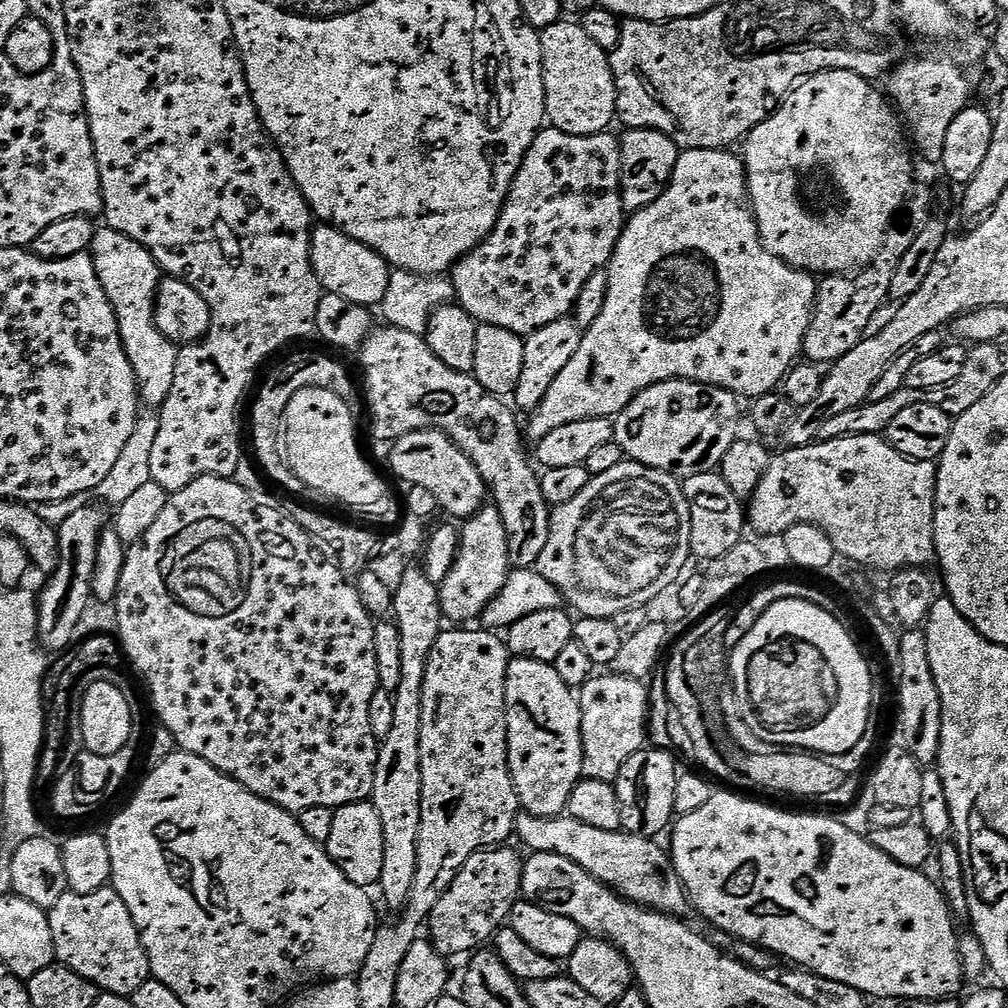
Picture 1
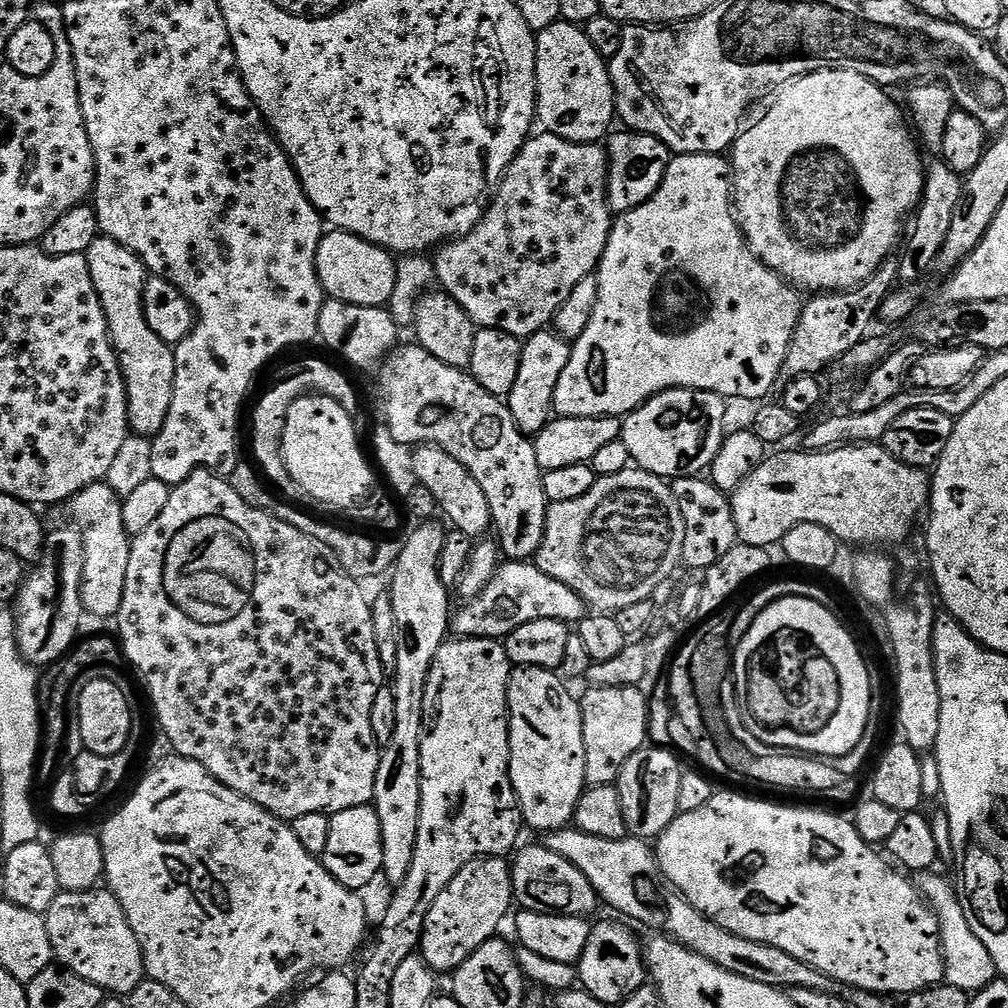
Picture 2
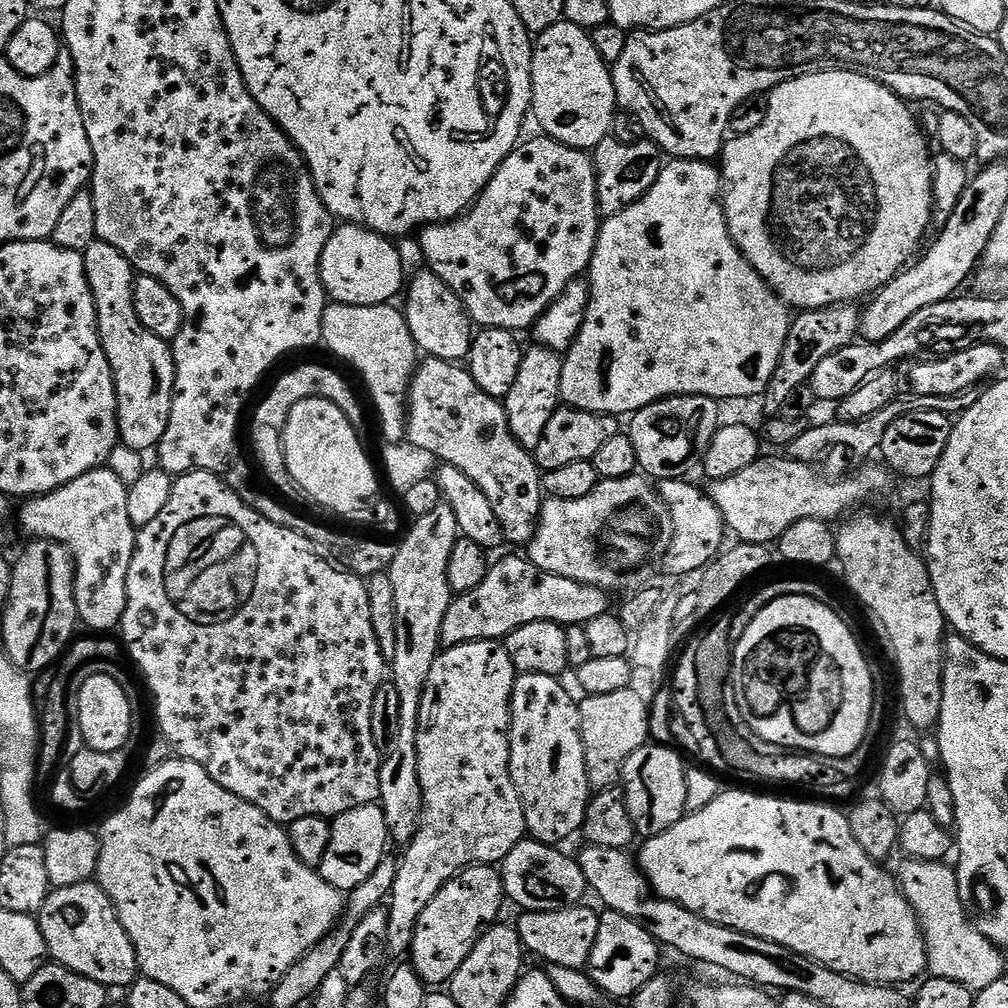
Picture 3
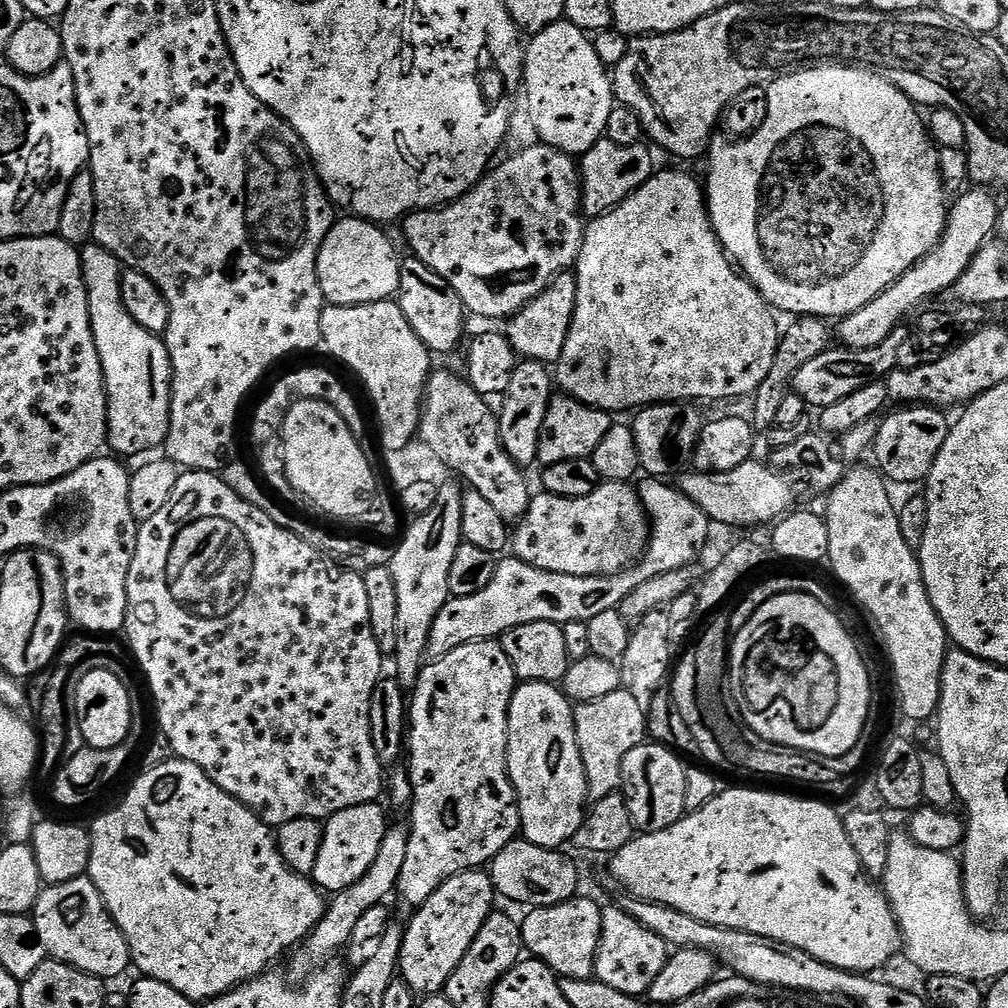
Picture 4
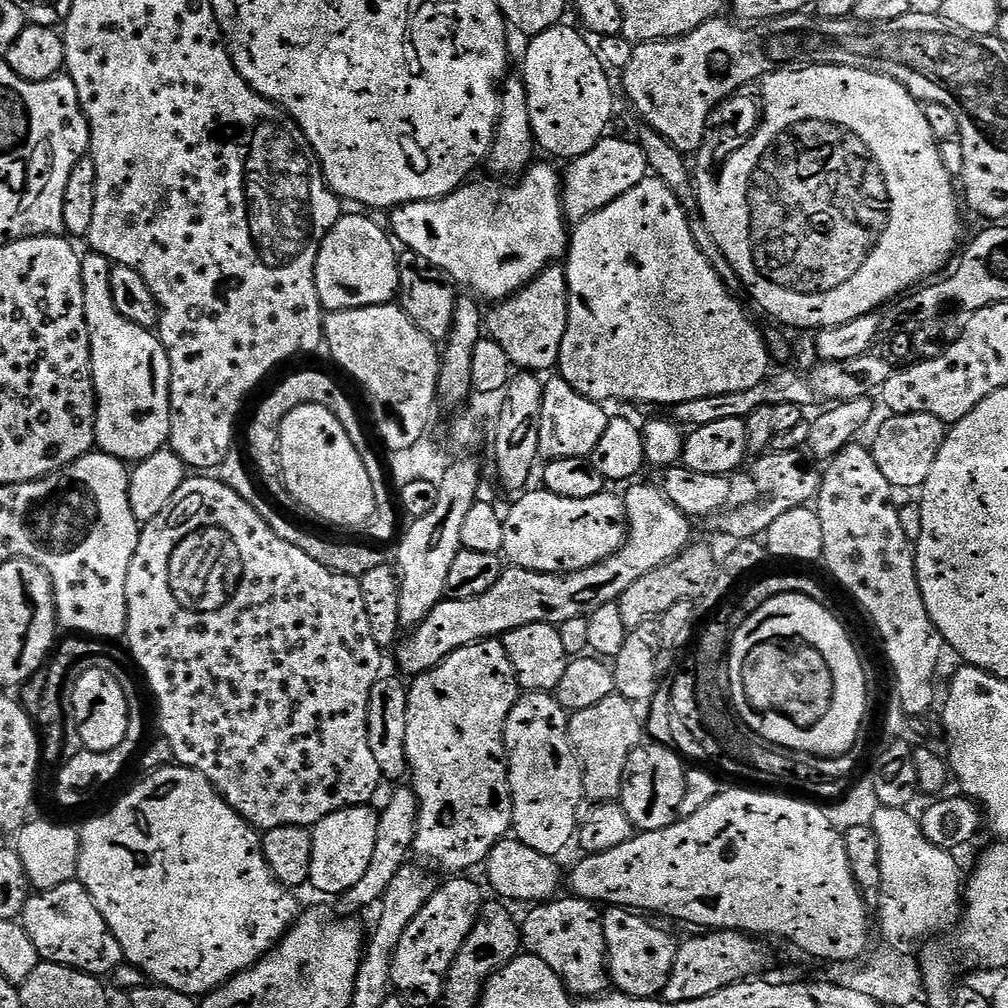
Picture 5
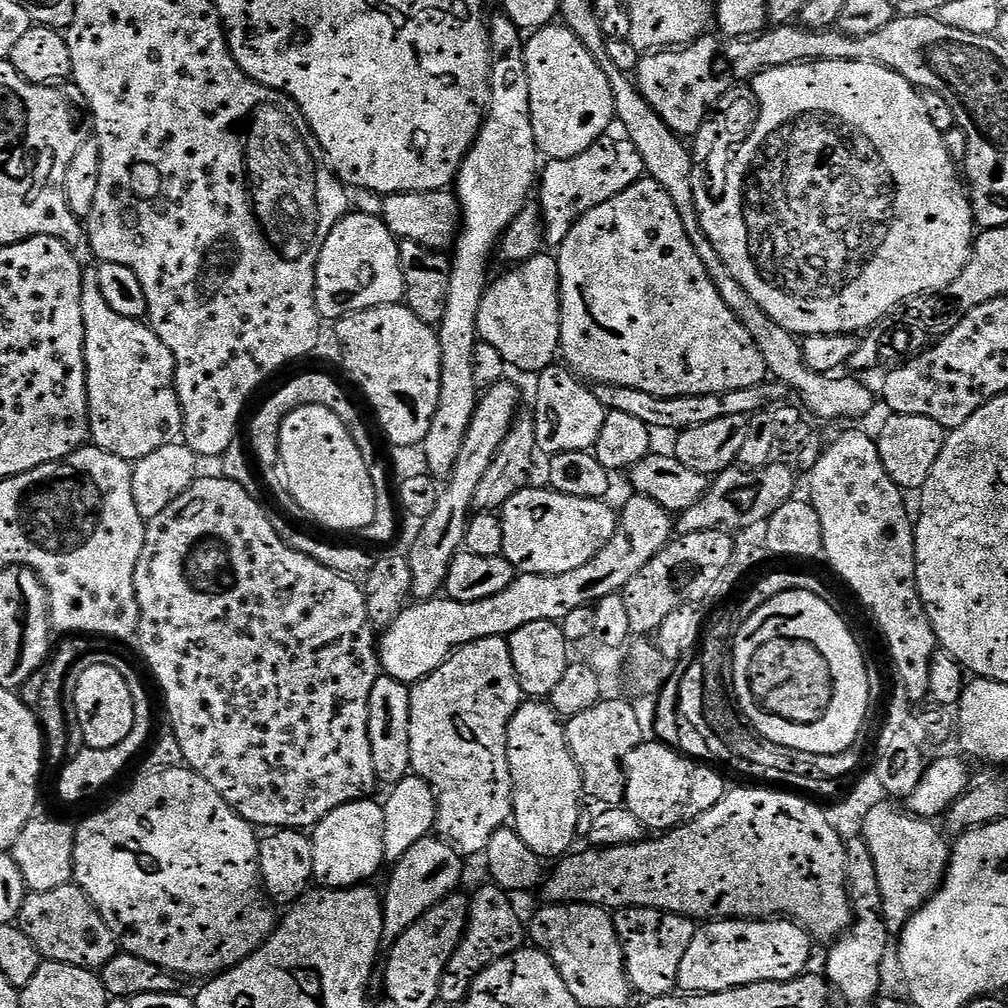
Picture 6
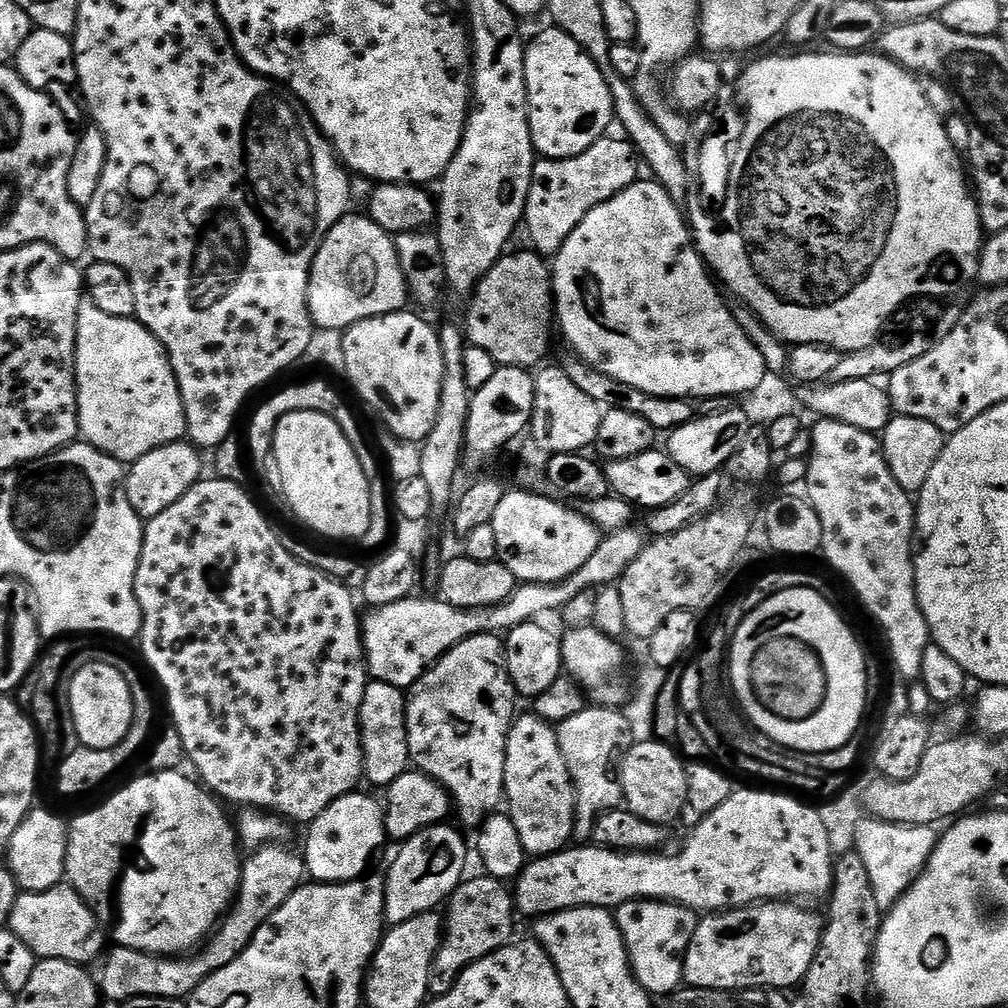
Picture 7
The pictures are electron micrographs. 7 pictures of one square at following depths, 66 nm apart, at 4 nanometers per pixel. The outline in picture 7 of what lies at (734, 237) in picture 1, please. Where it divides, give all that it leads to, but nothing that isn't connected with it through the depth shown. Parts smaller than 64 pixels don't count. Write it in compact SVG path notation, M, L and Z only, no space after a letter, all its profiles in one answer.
M652 178L647 179L637 179L636 183L622 190L614 198L610 198L602 206L590 210L590 214L582 218L574 234L566 238L562 250L554 257L554 263L550 268L550 279L554 293L554 316L558 321L559 335L561 332L568 339L568 344L572 347L569 349L585 364L589 364L591 368L597 368L599 372L614 378L620 384L638 386L638 390L646 390L646 394L682 396L695 401L709 398L733 398L732 396L743 397L754 391L764 376L766 369L762 354L758 352L750 338L743 332L742 327L732 317L732 308L724 305L724 300L720 297L721 289L714 283L704 263L704 257L696 251L694 237L682 208L674 204L670 194L660 183Z

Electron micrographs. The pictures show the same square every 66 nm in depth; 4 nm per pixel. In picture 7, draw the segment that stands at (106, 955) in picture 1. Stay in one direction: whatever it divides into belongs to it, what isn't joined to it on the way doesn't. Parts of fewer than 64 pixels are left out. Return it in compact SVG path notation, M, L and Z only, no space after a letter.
M57 886L45 892L21 891L6 927L18 934L18 938L22 938L22 942L26 942L40 960L65 960L88 966L106 948L106 932L99 918L70 886Z

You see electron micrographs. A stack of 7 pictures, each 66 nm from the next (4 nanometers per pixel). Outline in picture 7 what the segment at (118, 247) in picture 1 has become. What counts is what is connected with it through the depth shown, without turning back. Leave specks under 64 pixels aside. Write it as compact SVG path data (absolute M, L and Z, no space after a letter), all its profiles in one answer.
M87 298L80 301L76 323L76 393L80 436L125 466L135 464L138 458L150 454L150 450L185 439L188 427L182 394L163 344L141 326L139 320L106 314Z

